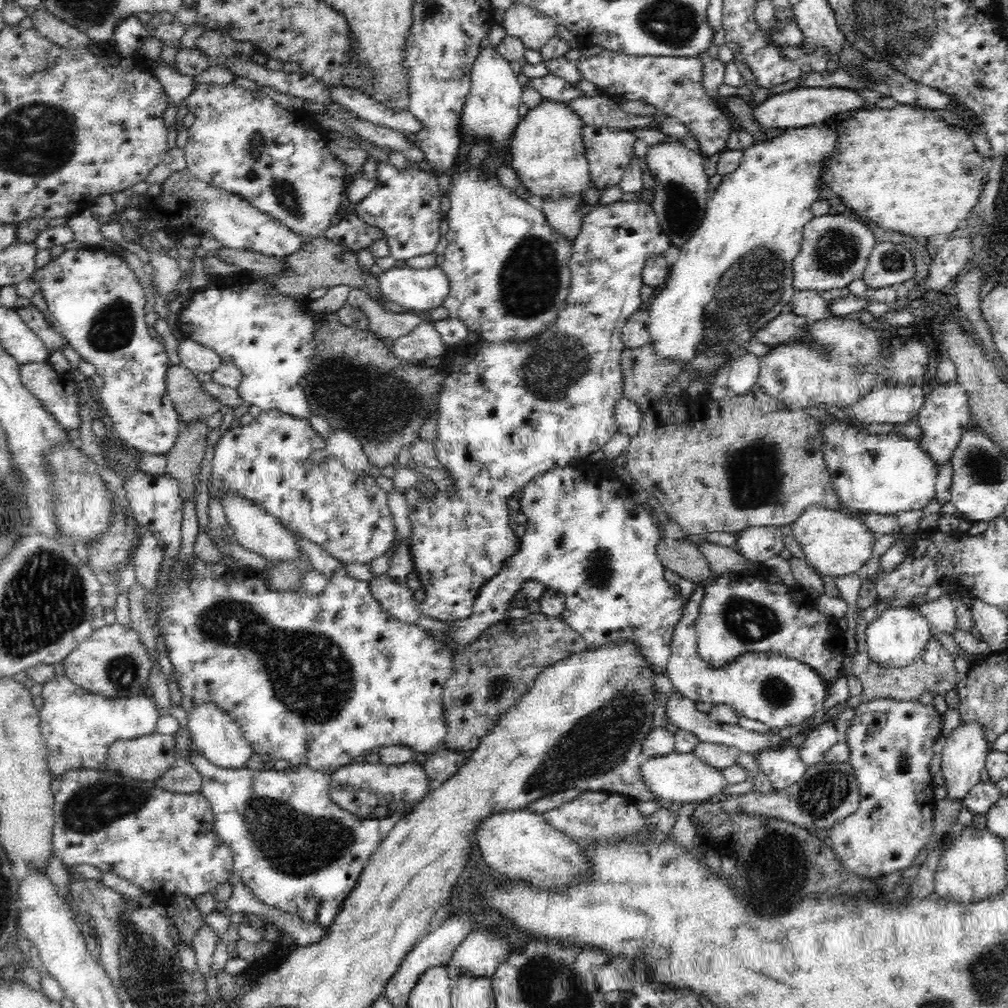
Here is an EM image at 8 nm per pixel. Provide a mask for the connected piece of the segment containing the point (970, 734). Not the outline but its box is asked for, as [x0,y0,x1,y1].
[938,720,990,802]

